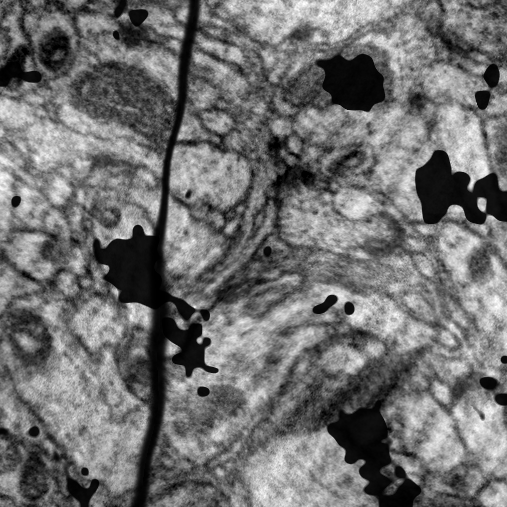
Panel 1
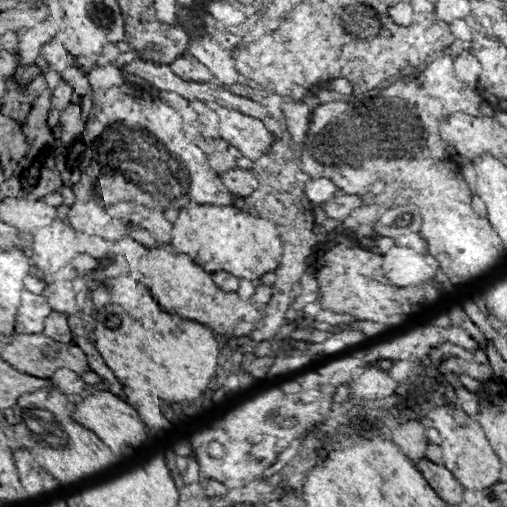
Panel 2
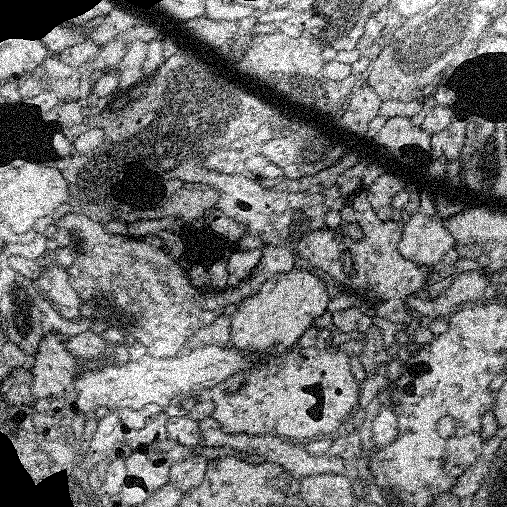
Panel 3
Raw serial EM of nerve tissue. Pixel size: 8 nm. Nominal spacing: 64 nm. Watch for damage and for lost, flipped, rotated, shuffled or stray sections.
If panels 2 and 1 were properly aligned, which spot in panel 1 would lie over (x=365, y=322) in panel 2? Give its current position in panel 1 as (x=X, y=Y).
(x=321, y=253)

